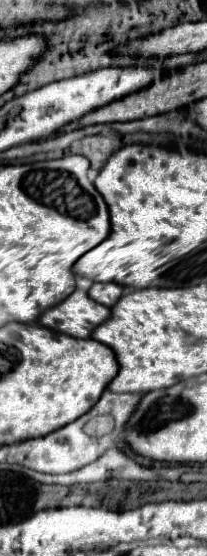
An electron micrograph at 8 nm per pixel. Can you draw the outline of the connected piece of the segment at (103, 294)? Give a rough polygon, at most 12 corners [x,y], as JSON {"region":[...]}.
{"region":[[93,283],[89,297],[113,307],[123,285]]}

